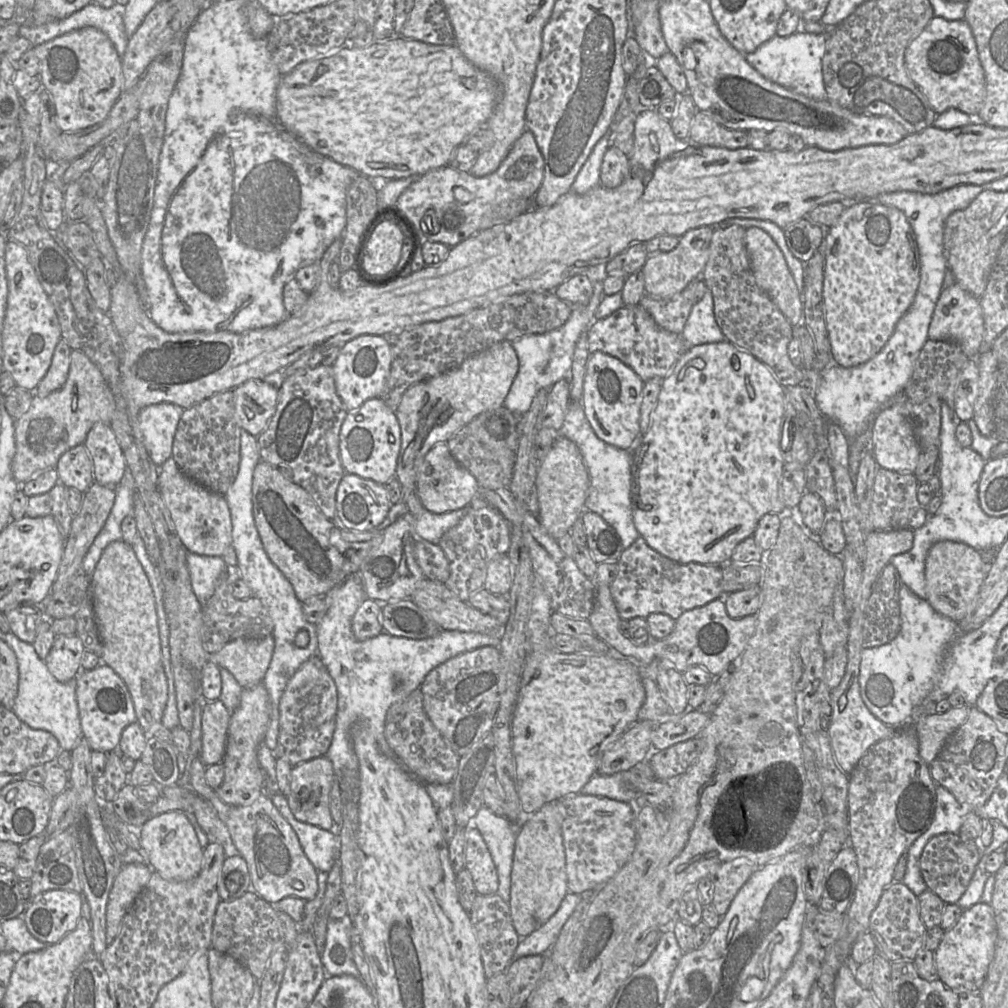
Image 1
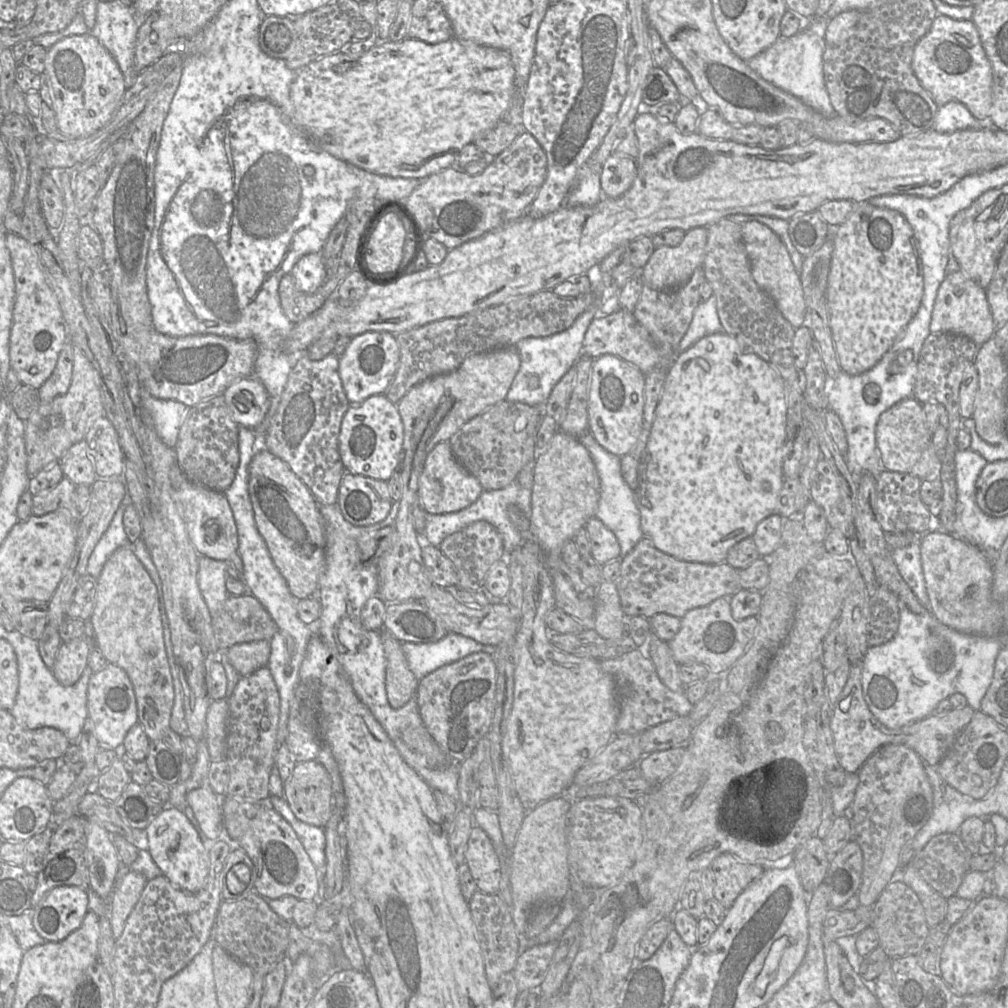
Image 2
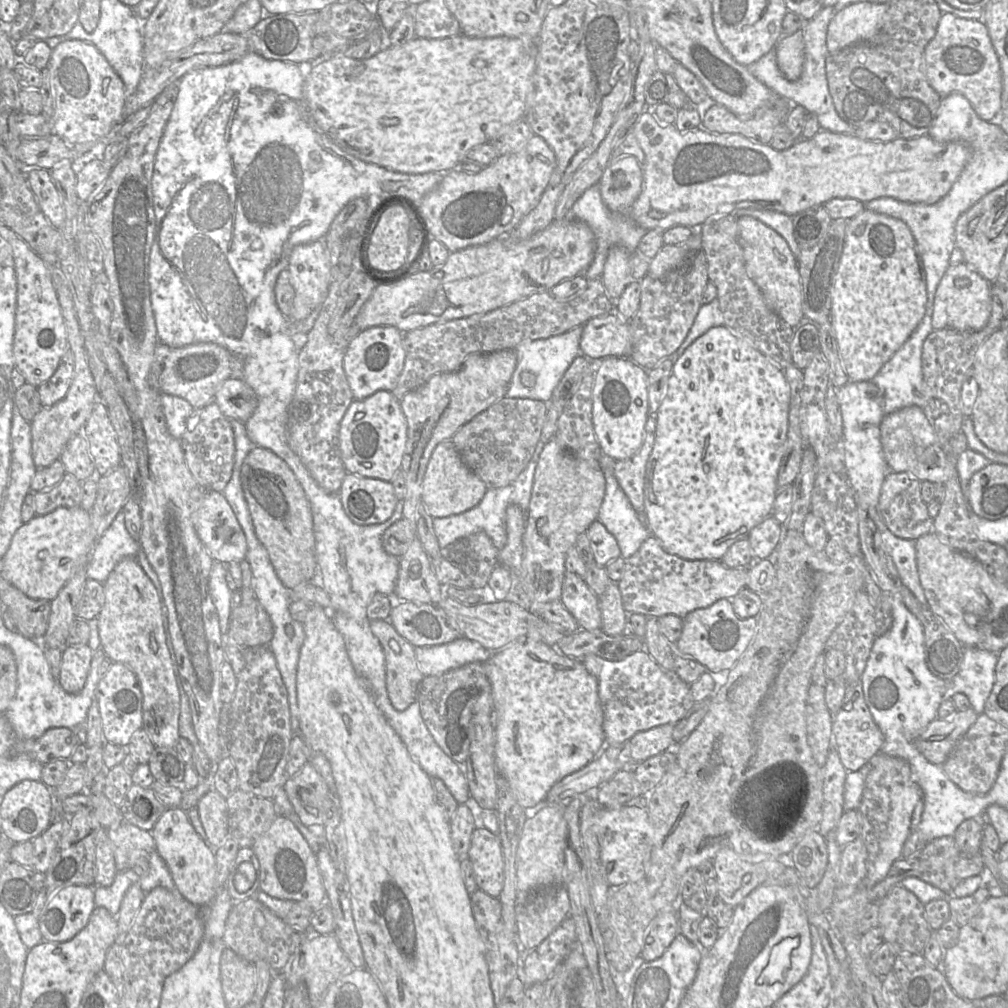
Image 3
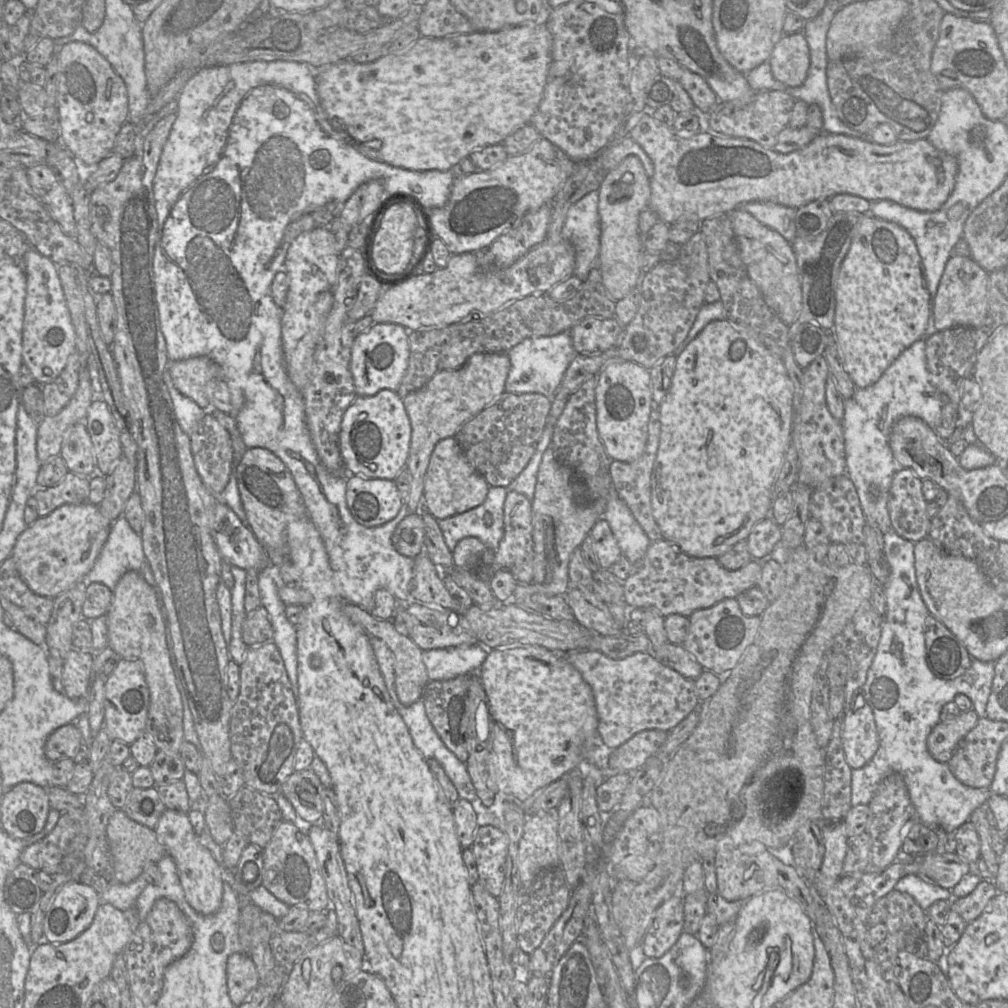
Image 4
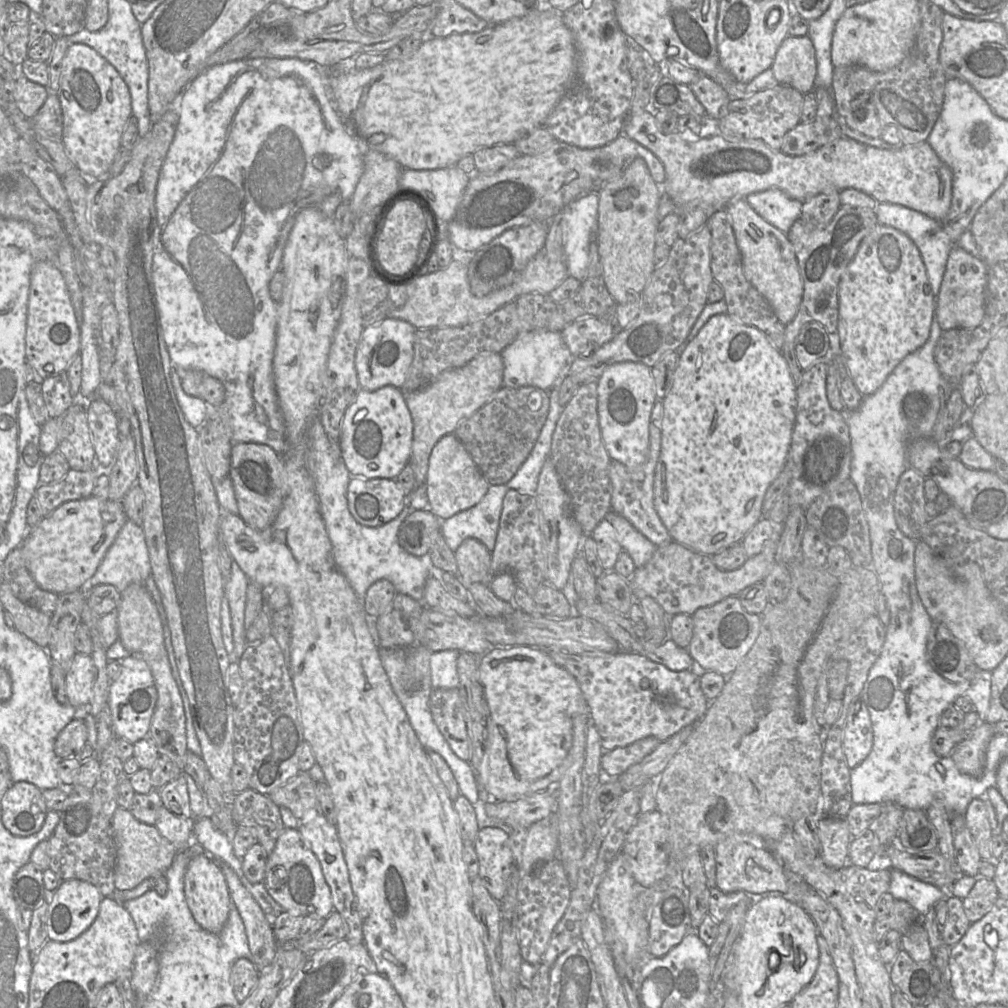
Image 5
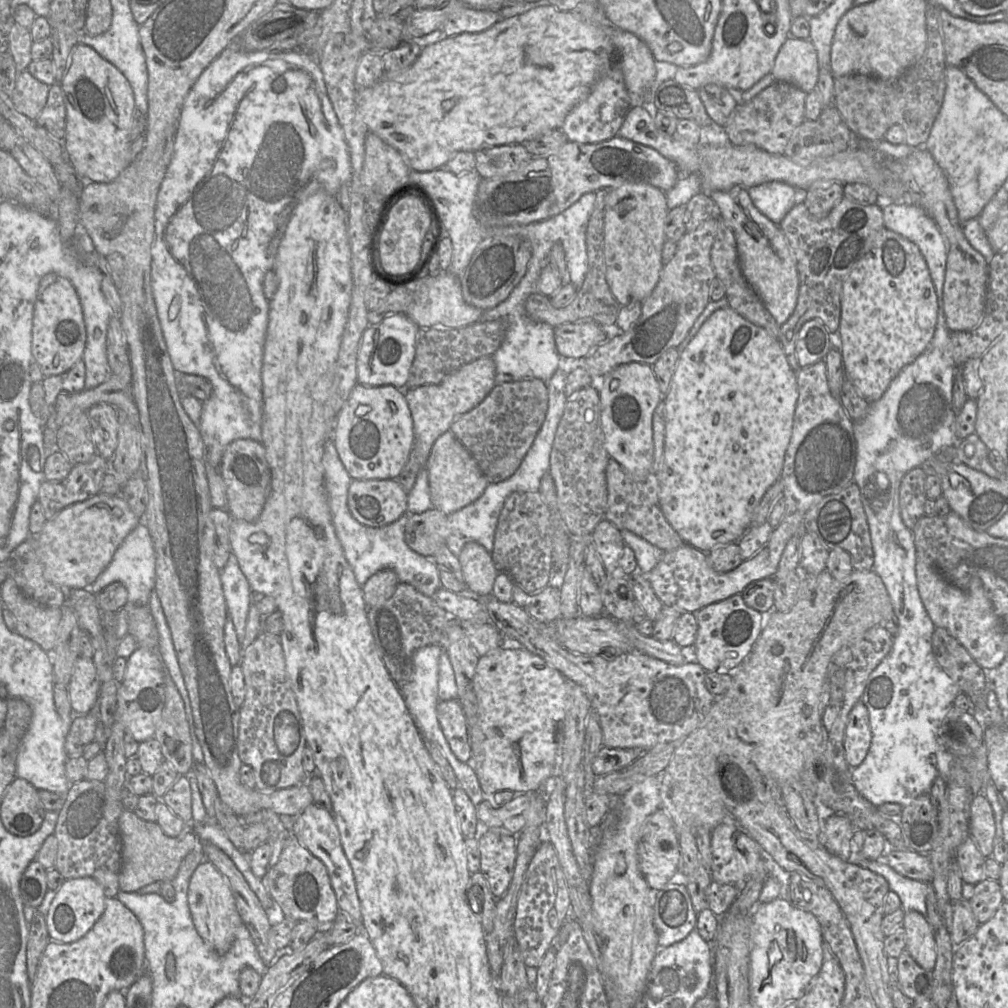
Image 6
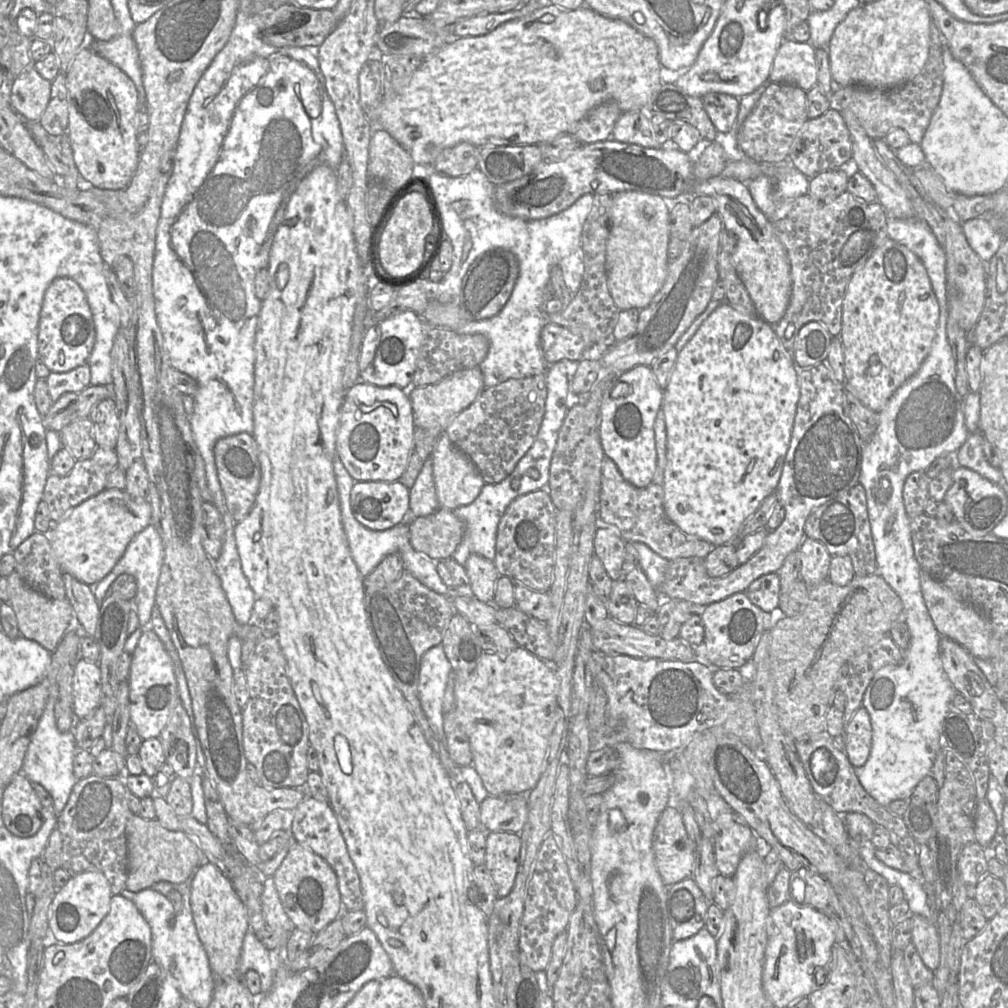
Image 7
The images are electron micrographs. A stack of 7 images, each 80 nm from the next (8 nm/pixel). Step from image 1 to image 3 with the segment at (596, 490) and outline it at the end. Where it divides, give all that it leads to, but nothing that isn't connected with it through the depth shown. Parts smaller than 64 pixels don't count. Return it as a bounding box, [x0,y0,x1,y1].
[598,455,650,559]

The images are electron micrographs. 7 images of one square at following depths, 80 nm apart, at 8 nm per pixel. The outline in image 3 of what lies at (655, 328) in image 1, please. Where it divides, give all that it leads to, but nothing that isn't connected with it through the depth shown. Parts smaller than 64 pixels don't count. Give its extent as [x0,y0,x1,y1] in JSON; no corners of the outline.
[580,311,632,362]

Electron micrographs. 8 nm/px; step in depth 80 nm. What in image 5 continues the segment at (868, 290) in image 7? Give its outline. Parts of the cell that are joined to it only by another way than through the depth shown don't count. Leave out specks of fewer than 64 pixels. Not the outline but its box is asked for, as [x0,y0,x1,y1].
[837,224,933,396]

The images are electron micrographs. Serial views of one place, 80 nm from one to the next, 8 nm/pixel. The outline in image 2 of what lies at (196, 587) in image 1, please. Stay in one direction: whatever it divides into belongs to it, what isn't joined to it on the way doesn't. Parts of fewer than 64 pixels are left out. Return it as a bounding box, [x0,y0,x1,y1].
[197,556,230,617]

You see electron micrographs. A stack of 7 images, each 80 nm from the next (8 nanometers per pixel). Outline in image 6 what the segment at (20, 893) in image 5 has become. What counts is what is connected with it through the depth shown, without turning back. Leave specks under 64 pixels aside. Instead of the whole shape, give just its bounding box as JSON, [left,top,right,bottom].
[19,860,47,908]

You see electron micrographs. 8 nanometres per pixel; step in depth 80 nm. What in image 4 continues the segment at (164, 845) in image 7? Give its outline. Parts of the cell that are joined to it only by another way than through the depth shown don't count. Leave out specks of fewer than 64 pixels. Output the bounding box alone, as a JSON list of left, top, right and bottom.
[106,809,168,883]

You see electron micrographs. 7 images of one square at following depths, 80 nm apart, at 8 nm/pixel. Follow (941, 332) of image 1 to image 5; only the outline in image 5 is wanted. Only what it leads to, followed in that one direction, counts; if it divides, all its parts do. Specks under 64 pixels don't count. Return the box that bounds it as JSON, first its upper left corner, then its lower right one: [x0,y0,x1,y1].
[938,244,988,331]

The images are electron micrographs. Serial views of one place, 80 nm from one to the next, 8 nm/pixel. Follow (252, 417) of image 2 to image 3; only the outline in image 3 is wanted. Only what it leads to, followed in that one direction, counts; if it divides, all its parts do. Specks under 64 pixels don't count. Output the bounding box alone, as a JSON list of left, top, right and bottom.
[214,378,258,423]

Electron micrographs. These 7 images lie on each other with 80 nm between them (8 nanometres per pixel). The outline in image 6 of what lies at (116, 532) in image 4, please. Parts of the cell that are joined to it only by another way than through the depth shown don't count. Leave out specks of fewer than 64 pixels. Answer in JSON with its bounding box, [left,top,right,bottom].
[91,523,156,606]

